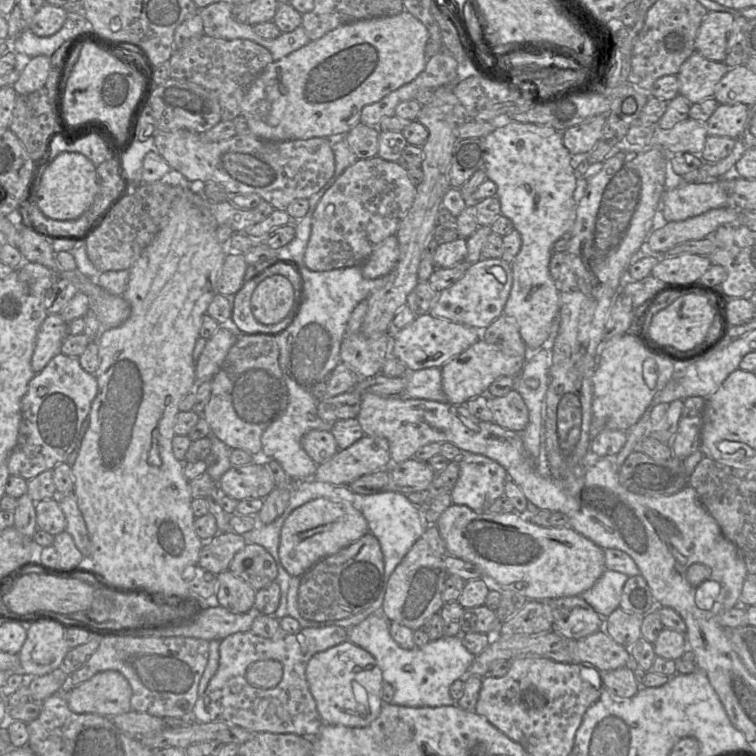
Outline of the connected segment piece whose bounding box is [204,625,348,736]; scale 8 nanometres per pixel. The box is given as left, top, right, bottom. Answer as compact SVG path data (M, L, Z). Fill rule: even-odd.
M339 626L323 628L302 628L297 634L279 631L271 638L263 638L252 632L238 632L220 641L219 667L211 678L204 694L206 711L213 722L223 722L242 727L251 733L269 732L275 734L296 734L298 736L317 736L324 723L317 711L316 702L306 680L306 667L313 655L347 641L347 630ZM261 660L277 660L283 666L283 677L279 684L271 689L262 689L250 685L246 678L247 668Z

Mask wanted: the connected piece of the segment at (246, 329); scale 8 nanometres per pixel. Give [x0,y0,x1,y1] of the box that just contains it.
[228,272,299,336]

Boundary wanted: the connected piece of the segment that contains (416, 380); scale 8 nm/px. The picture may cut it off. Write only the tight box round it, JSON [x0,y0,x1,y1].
[388,367,448,403]

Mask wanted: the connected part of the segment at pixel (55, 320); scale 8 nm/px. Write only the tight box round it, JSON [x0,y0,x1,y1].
[31,314,65,374]

